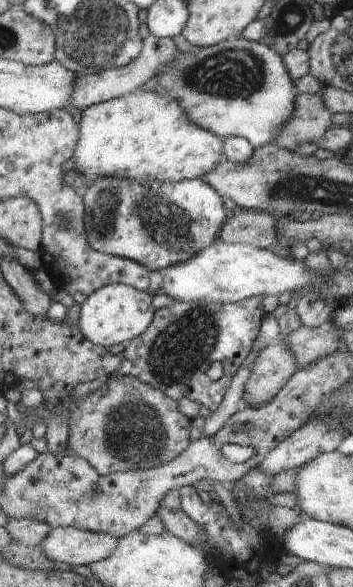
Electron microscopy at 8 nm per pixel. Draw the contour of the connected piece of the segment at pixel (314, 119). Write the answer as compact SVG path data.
M298 93L296 110L274 144L292 154L312 157L321 135L332 126L331 117L317 94Z

